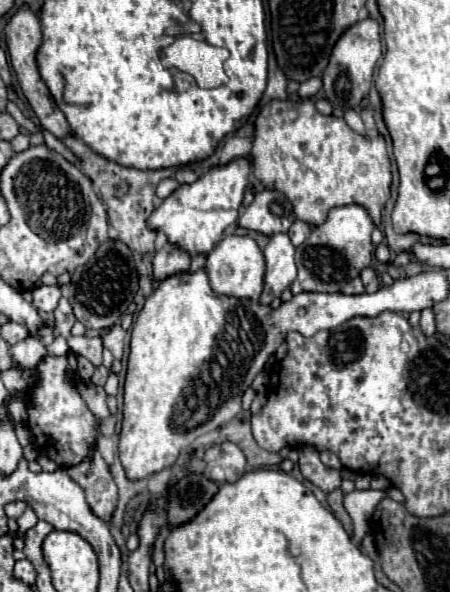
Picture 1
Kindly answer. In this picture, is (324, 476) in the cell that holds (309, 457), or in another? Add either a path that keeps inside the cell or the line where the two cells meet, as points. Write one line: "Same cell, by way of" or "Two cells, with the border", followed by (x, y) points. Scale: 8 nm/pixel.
Same cell, by way of (320, 466)

